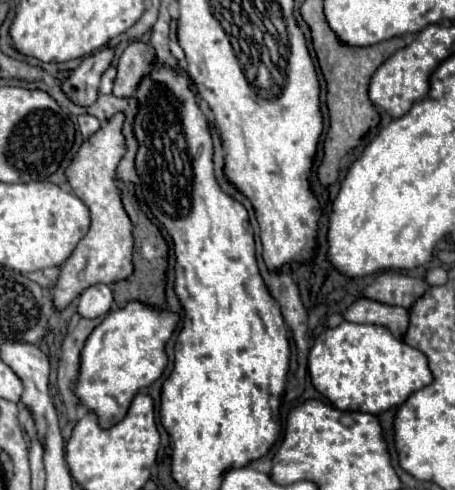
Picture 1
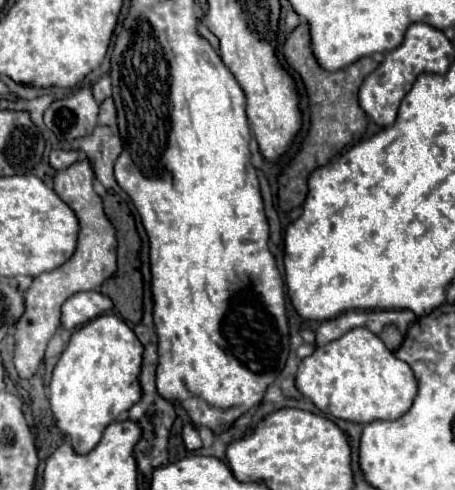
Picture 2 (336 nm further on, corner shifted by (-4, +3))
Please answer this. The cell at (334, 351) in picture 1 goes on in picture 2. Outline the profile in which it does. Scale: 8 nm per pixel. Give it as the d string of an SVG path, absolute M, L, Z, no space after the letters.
M353 328L301 360L295 386L323 414L361 426L375 420L397 420L411 408L417 394L413 370L395 358L383 340L367 328Z

